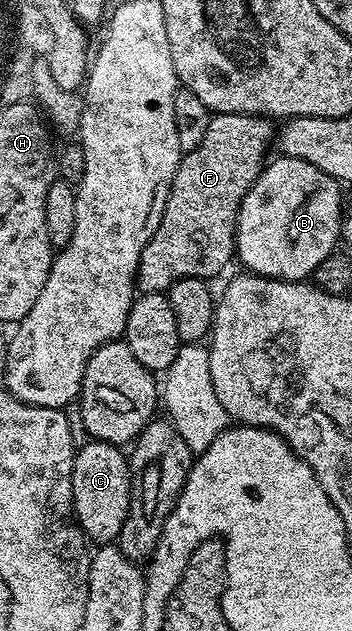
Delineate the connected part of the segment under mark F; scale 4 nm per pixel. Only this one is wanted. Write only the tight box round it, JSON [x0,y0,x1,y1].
[137,114,277,293]

